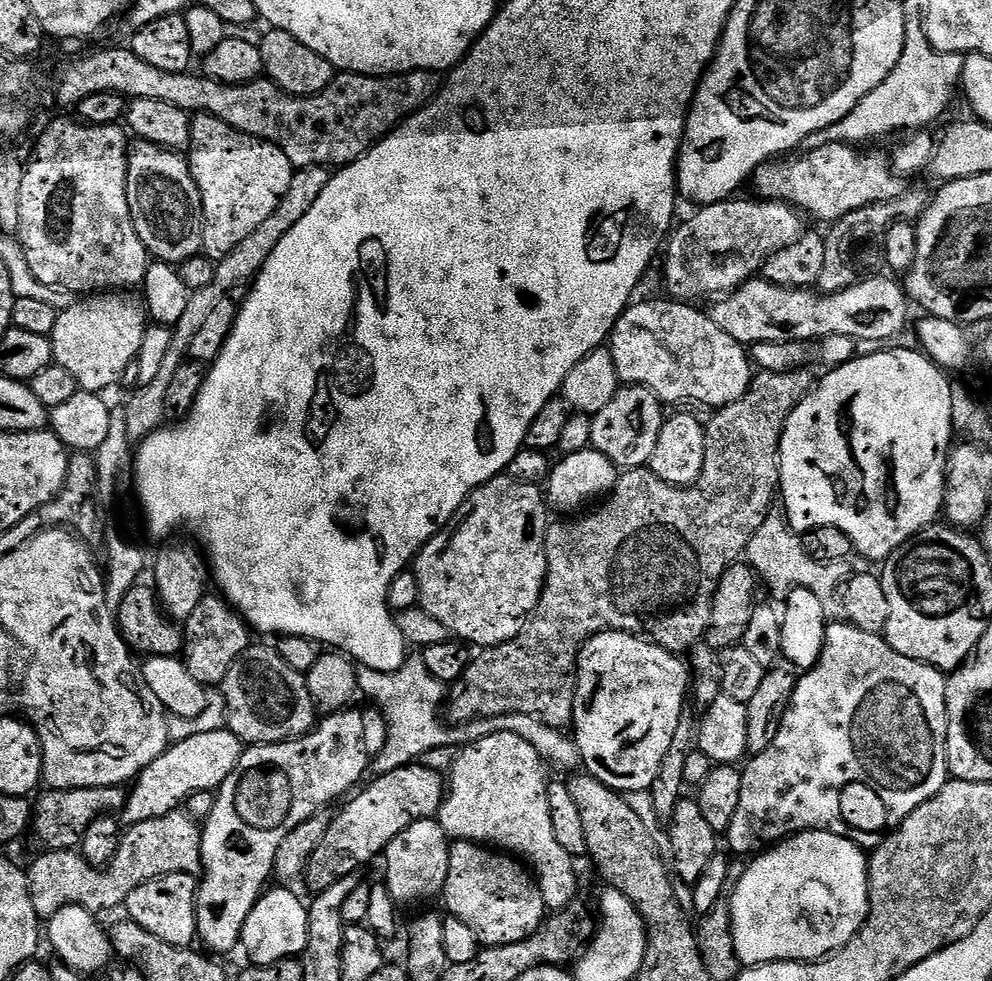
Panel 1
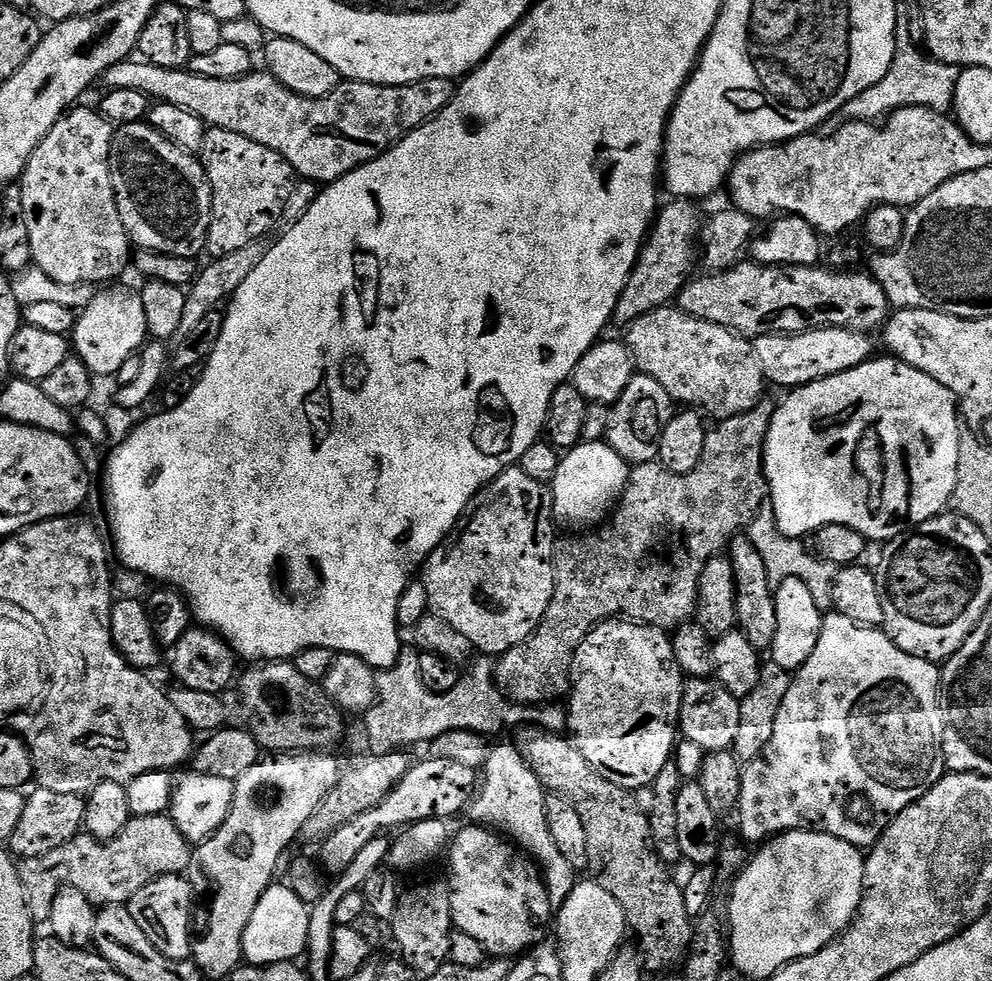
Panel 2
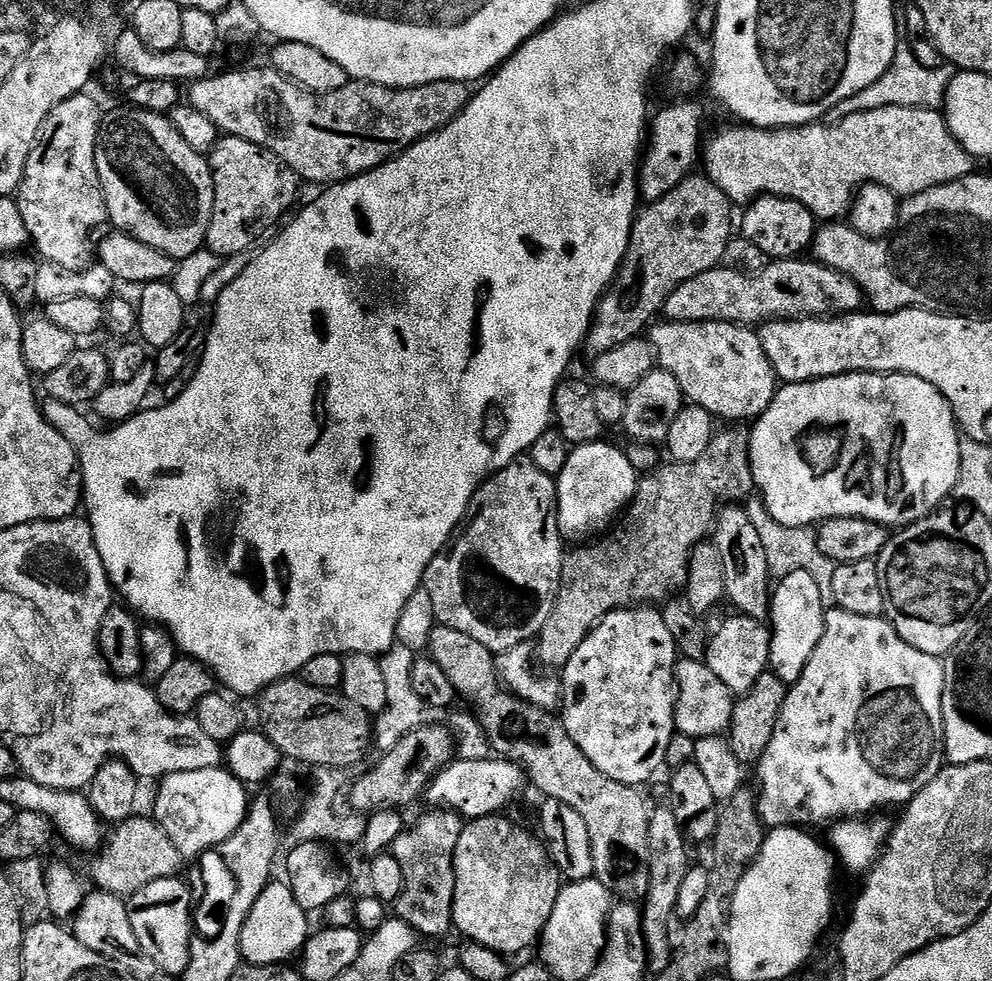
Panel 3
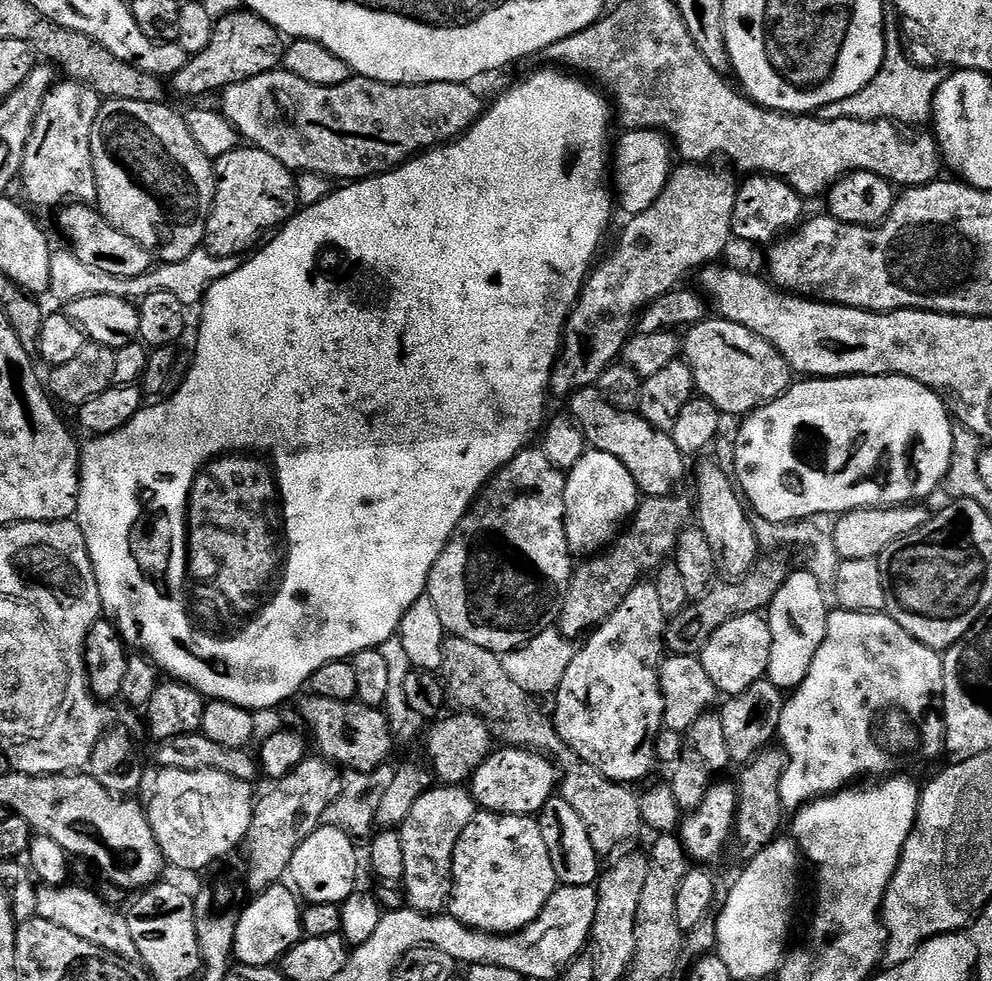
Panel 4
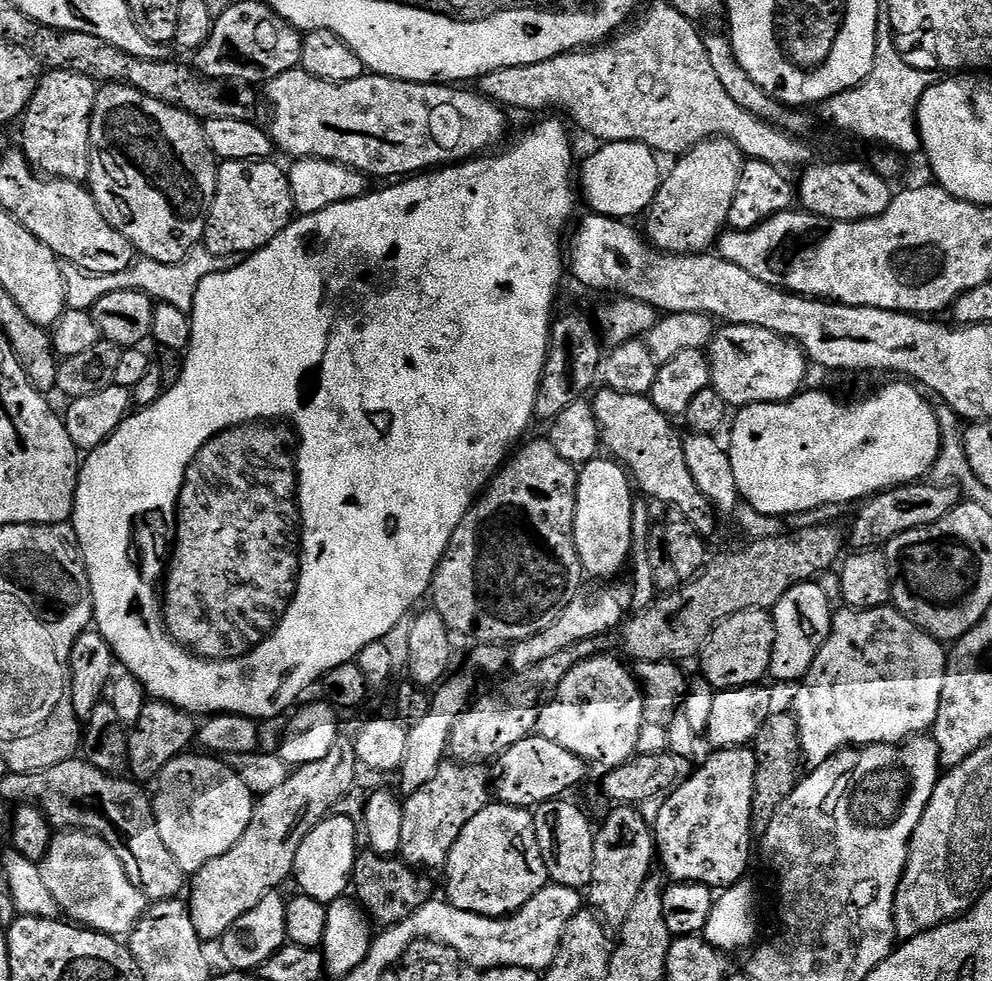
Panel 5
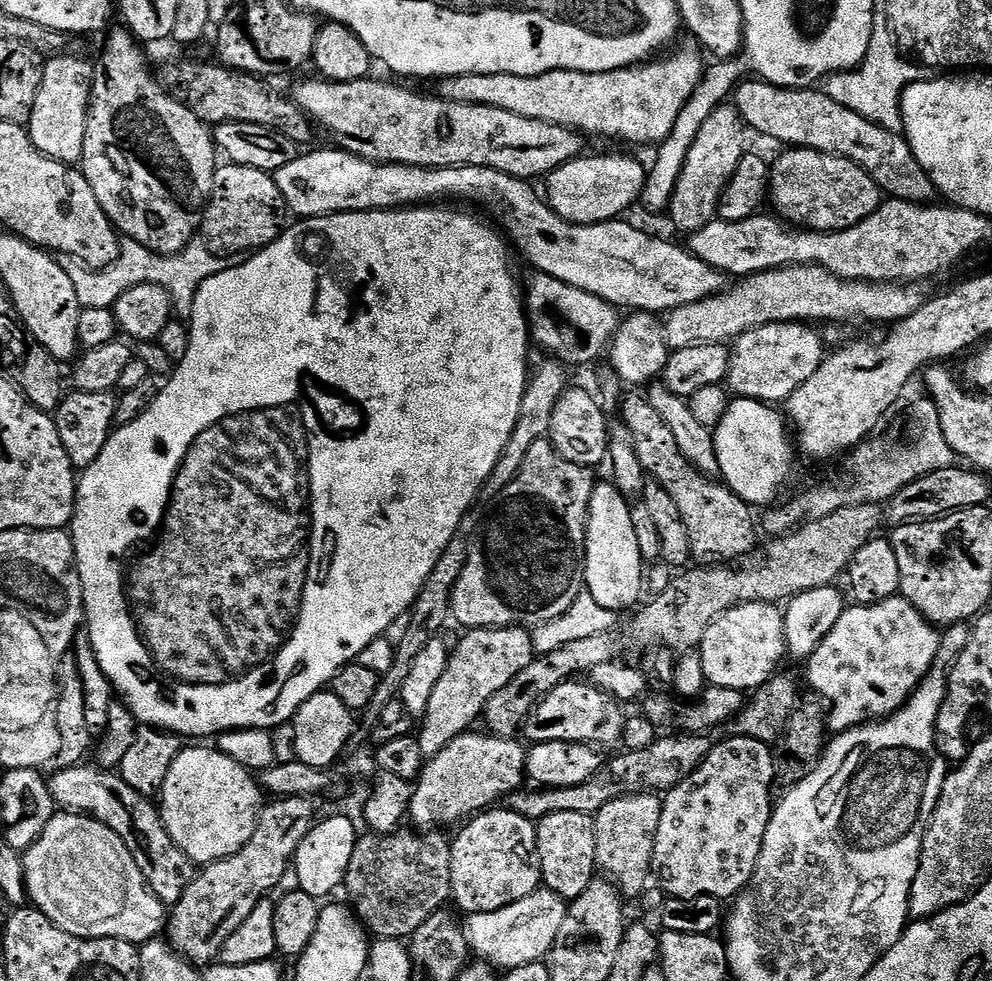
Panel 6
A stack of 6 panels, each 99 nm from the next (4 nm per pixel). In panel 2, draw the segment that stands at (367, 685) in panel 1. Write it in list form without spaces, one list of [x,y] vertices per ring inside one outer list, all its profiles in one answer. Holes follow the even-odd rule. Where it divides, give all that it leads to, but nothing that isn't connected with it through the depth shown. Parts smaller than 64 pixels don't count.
[[[411,646],[401,647],[400,656],[394,662],[394,666],[392,668],[385,668],[383,671],[377,675],[376,678],[376,700],[372,703],[372,705],[368,708],[368,711],[363,713],[362,720],[364,720],[364,732],[368,735],[368,749],[367,751],[371,753],[373,756],[381,756],[382,754],[390,754],[391,752],[399,752],[401,750],[412,750],[412,747],[415,744],[422,744],[422,746],[427,745],[429,741],[438,738],[439,735],[446,734],[447,731],[454,730],[464,730],[464,731],[472,731],[476,732],[478,735],[483,736],[485,738],[492,738],[492,735],[495,732],[504,732],[507,728],[512,728],[511,730],[519,730],[525,726],[532,726],[537,724],[539,727],[544,729],[547,732],[555,732],[557,734],[563,733],[568,726],[568,716],[567,709],[560,704],[548,704],[545,705],[539,712],[540,715],[535,716],[533,709],[526,704],[517,704],[508,699],[507,696],[504,695],[503,692],[500,691],[496,682],[494,681],[494,664],[491,659],[488,658],[476,658],[480,660],[473,659],[471,661],[472,669],[469,672],[465,671],[463,675],[461,675],[460,683],[457,688],[454,690],[450,690],[449,692],[429,692],[427,688],[425,688],[424,684],[420,680],[420,675],[418,674],[418,658],[420,657],[420,653],[416,651],[415,648]]]

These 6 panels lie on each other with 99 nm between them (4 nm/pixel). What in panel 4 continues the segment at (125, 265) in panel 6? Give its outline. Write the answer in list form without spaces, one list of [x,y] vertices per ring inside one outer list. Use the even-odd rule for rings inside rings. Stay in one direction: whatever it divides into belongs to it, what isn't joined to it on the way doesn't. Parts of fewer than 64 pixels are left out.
[[[203,246],[196,248],[194,254],[182,258],[182,262],[173,264],[157,263],[152,271],[142,274],[138,278],[118,278],[114,274],[106,274],[106,270],[94,270],[94,266],[86,266],[70,250],[53,251],[50,258],[50,286],[48,292],[56,300],[67,302],[74,298],[86,298],[94,294],[110,294],[118,298],[126,298],[133,302],[145,300],[150,294],[165,292],[174,294],[178,302],[184,304],[185,309],[192,310],[203,301],[205,294],[226,274],[234,274],[242,263],[241,257],[231,256],[230,258],[218,258],[210,254]]]

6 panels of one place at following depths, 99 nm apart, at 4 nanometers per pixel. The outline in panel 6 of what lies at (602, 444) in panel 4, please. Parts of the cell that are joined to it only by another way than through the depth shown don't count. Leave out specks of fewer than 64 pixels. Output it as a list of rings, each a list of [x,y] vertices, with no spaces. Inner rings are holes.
[[[625,395],[618,405],[619,412],[619,419],[626,430],[630,430],[638,462],[642,462],[645,473],[658,481],[670,498],[674,498],[682,514],[682,522],[686,522],[686,530],[690,530],[692,560],[700,566],[730,564],[756,551],[758,520],[755,515],[752,517],[753,509],[742,498],[735,496],[727,484],[703,476],[686,460],[678,450],[678,442],[674,442],[674,434],[670,434],[670,426],[666,426],[654,406],[650,406],[647,395]]]

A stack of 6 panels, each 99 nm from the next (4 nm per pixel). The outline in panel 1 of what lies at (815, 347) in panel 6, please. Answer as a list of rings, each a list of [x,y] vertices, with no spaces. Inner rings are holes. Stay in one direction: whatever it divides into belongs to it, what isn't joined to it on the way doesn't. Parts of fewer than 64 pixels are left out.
[[[675,298],[663,299],[629,304],[612,328],[610,351],[621,385],[649,388],[668,406],[678,403],[679,400],[693,400],[696,404],[709,404],[712,410],[719,410],[727,404],[738,402],[738,398],[745,396],[748,387],[752,385],[754,364],[750,359],[749,349],[730,338],[726,330],[720,329],[710,319],[707,311],[699,312],[696,309],[699,307]]]

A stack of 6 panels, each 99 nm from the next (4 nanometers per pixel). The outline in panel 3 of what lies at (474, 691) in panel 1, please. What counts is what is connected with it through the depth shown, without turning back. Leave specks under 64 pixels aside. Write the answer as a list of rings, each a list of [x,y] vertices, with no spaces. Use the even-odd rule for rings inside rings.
[[[744,426],[725,428],[728,428],[725,432],[717,431],[713,435],[710,446],[706,446],[706,451],[699,458],[694,458],[694,462],[668,462],[668,465],[665,463],[641,475],[634,498],[624,509],[615,527],[595,542],[573,547],[576,549],[573,552],[571,549],[565,555],[554,610],[550,610],[550,618],[546,618],[546,626],[542,626],[534,644],[534,656],[539,663],[541,660],[548,668],[563,670],[570,662],[574,650],[582,646],[582,642],[592,633],[600,620],[606,618],[606,614],[617,612],[619,608],[660,606],[677,594],[683,593],[688,577],[690,554],[698,545],[709,539],[722,502],[744,502],[754,492],[749,429]]]

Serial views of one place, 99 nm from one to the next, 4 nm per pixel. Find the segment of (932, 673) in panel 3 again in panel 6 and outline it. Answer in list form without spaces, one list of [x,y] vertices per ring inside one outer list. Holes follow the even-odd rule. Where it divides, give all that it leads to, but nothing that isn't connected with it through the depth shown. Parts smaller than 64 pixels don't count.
[[[891,596],[886,602],[857,604],[845,607],[842,618],[834,622],[834,630],[822,638],[814,654],[806,661],[811,691],[826,705],[826,728],[829,733],[848,732],[862,724],[875,722],[885,716],[892,716],[912,696],[924,675],[932,669],[932,663],[940,649],[941,633],[937,625],[923,616],[903,596]]]

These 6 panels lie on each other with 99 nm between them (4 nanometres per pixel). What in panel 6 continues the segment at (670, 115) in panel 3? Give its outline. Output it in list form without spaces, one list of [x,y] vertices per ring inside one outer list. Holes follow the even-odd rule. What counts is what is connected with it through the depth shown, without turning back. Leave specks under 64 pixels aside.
[[[581,154],[576,159],[558,166],[553,172],[549,172],[546,177],[548,192],[546,199],[550,207],[554,209],[562,218],[575,224],[601,224],[607,220],[615,220],[623,217],[624,211],[632,203],[641,199],[644,191],[646,168],[639,164],[632,156],[588,156]]]

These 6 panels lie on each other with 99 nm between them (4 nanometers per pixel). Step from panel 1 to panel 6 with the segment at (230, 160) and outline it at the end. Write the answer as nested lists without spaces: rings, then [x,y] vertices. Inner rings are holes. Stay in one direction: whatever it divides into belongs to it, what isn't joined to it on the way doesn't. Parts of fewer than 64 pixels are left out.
[[[224,162],[214,174],[212,193],[204,209],[202,242],[215,256],[225,258],[259,252],[283,234],[289,220],[288,203],[282,190],[278,190],[273,173]]]

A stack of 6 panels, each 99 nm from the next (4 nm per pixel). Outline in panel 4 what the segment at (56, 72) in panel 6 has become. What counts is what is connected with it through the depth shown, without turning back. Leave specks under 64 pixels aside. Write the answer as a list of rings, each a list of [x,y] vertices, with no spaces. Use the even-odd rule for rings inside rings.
[[[64,78],[61,81],[61,84],[60,81],[53,83],[38,110],[20,167],[22,184],[24,180],[23,199],[33,209],[56,210],[69,204],[91,205],[96,199],[90,138],[94,134],[94,122],[102,98],[90,90],[90,86],[82,86],[76,80]]]

